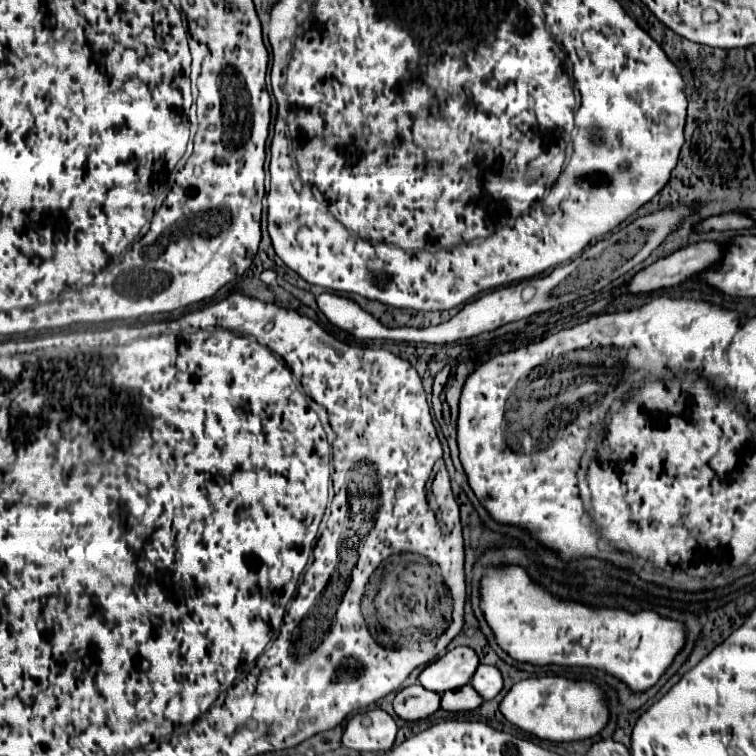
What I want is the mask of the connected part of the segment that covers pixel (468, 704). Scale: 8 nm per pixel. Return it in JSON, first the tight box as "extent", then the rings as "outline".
{"extent":[442,684,482,712],"outline":[[[466,684],[464,688],[458,690],[448,690],[442,694],[442,710],[446,712],[462,712],[462,710],[474,710],[482,704],[482,698],[476,694],[476,690]]]}

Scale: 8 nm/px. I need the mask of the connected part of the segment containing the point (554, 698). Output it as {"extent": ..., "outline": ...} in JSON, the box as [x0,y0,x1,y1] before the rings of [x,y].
{"extent":[500,676,608,742],"outline":[[[560,676],[528,678],[514,684],[512,690],[502,698],[500,712],[520,730],[552,742],[592,738],[608,722],[608,710],[600,686],[592,682],[572,682]]]}

